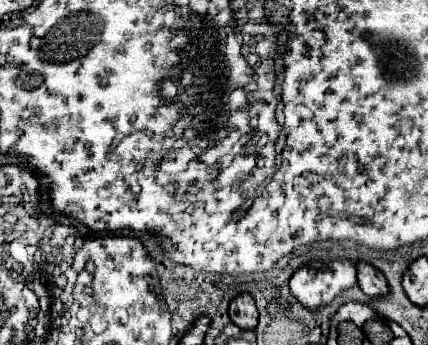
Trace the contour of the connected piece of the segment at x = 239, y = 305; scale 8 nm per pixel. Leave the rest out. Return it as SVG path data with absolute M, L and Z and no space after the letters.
M240 294L230 302L228 314L232 318L232 322L240 328L256 328L258 324L258 310L254 304L254 298L250 294Z

